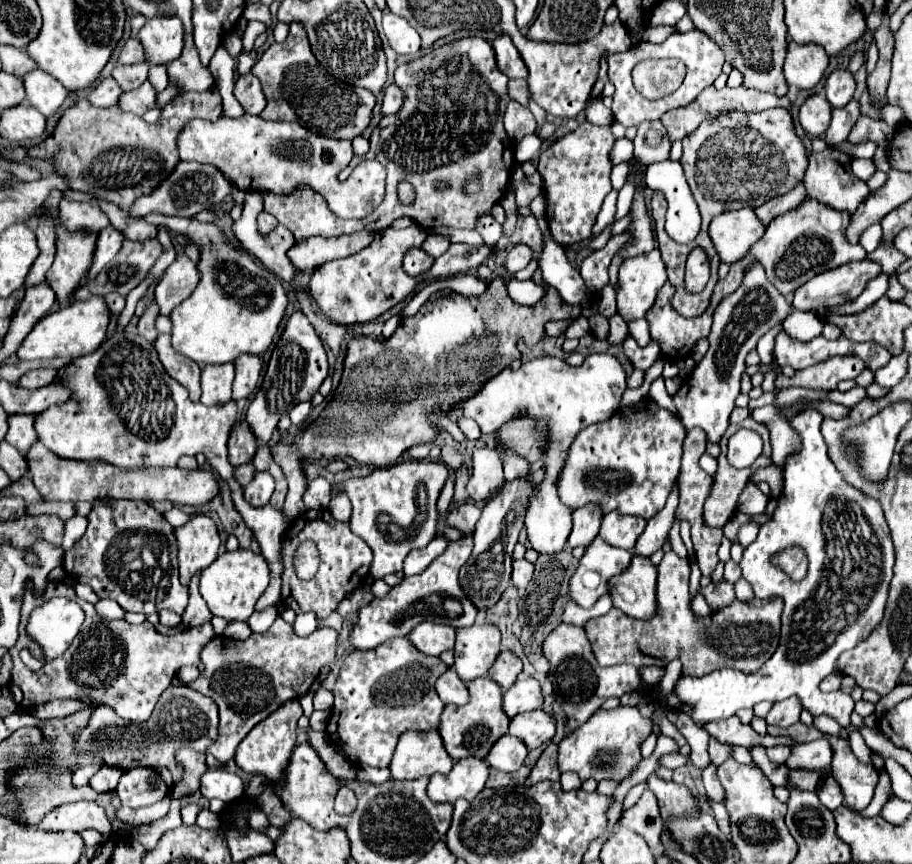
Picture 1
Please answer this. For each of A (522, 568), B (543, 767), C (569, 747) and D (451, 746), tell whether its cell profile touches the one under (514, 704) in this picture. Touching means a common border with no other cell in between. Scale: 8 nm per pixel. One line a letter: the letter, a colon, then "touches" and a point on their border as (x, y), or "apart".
A: apart
B: apart
C: apart
D: touches (502, 707)

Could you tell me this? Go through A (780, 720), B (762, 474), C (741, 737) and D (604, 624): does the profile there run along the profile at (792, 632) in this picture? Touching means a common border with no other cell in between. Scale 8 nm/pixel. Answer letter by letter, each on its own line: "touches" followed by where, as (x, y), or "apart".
A: touches (791, 696)
B: touches (782, 482)
C: touches (718, 719)
D: touches (766, 660)

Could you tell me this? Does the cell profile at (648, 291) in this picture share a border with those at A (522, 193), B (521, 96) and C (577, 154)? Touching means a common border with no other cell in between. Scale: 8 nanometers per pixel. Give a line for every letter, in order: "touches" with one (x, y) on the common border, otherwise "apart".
A: apart
B: apart
C: apart

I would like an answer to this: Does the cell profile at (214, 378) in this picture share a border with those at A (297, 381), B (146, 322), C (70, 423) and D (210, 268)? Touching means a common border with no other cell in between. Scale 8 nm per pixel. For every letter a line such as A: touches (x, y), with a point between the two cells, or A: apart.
A: apart
B: apart
C: touches (214, 405)
D: touches (217, 364)

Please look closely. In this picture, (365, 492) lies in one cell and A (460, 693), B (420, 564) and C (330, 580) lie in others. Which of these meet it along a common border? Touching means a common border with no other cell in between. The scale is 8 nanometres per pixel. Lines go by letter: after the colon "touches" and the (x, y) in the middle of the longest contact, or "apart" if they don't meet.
A: apart
B: touches (417, 549)
C: touches (365, 542)

